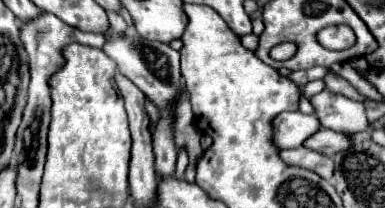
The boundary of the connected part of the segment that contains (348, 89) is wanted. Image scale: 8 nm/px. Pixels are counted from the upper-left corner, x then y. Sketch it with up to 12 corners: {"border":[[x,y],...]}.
{"border":[[328,71],[322,81],[332,93],[354,101],[364,97],[346,79]]}

